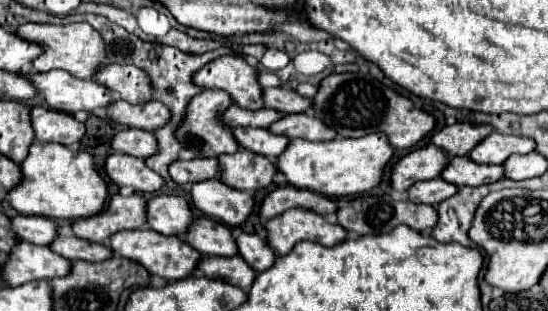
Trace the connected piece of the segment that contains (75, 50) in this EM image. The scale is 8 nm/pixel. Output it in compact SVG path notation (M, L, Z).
M80 22L80 24L66 24L66 26L56 26L56 24L22 24L18 26L16 34L20 38L26 38L34 44L40 44L44 48L44 54L36 58L32 64L36 72L50 72L54 68L66 70L76 78L90 80L98 68L106 64L106 46L102 40L102 34L94 30L90 24Z

